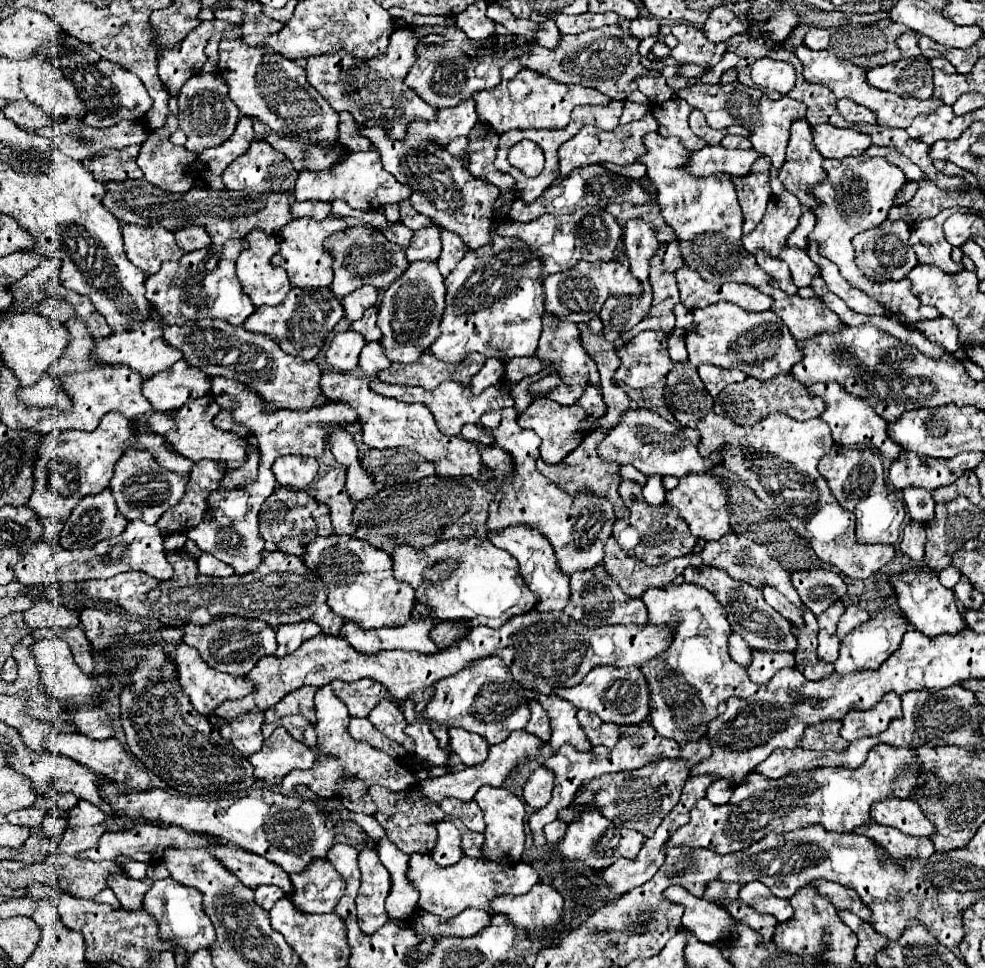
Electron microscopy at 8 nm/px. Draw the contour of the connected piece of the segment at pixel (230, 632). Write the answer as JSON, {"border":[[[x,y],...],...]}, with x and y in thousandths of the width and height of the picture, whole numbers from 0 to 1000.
{"border":[[[227,635],[209,646],[191,644],[187,648],[185,662],[193,668],[199,668],[203,673],[203,679],[215,691],[227,693],[234,697],[252,697],[268,677],[276,677],[280,673],[280,650],[268,642]]]}

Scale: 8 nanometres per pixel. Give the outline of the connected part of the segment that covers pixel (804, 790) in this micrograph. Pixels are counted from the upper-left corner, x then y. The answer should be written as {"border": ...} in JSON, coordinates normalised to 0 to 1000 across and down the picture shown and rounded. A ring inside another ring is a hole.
{"border":[[[889,770],[879,788],[871,794],[826,794],[826,799],[808,799],[784,807],[772,799],[761,799],[755,811],[745,815],[739,832],[727,834],[709,827],[701,840],[698,852],[692,852],[678,867],[678,875],[715,875],[731,883],[759,877],[778,861],[800,861],[822,852],[835,852],[839,858],[865,858],[883,846],[883,834],[902,823],[924,825],[934,803],[930,774]]]}

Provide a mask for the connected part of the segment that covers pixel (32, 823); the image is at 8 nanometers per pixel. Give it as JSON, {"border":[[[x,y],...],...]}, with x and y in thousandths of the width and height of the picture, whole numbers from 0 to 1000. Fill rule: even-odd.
{"border":[[[26,834],[26,836],[20,836],[20,838],[12,838],[12,840],[8,840],[6,846],[8,846],[8,850],[12,850],[12,852],[32,856],[32,854],[37,854],[37,852],[43,850],[45,842],[47,842],[47,840],[45,840],[43,836]]]}

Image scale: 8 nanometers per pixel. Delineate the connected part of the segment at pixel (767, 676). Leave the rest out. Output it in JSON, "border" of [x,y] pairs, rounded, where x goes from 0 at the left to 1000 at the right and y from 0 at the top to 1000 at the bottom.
{"border":[[[763,675],[763,687],[759,689],[759,697],[765,706],[774,708],[780,706],[792,691],[806,689],[806,677],[804,675]]]}

